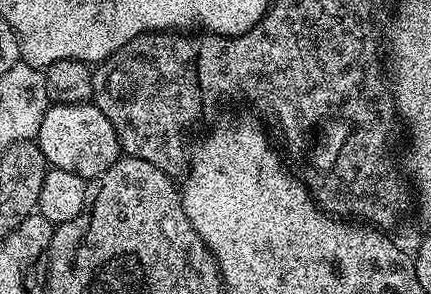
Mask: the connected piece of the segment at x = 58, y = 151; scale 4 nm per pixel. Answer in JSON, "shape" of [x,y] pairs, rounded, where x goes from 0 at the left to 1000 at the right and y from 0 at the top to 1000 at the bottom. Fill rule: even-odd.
{"shape":[[[213,350],[193,357],[137,357],[116,354],[114,371],[100,391],[100,418],[90,418],[90,446],[81,469],[81,490],[100,514],[107,565],[146,582],[165,582],[174,595],[200,609],[230,599],[248,568],[258,568],[283,531],[281,490],[267,459],[267,432],[258,432],[258,405],[230,378],[230,364]]]}

